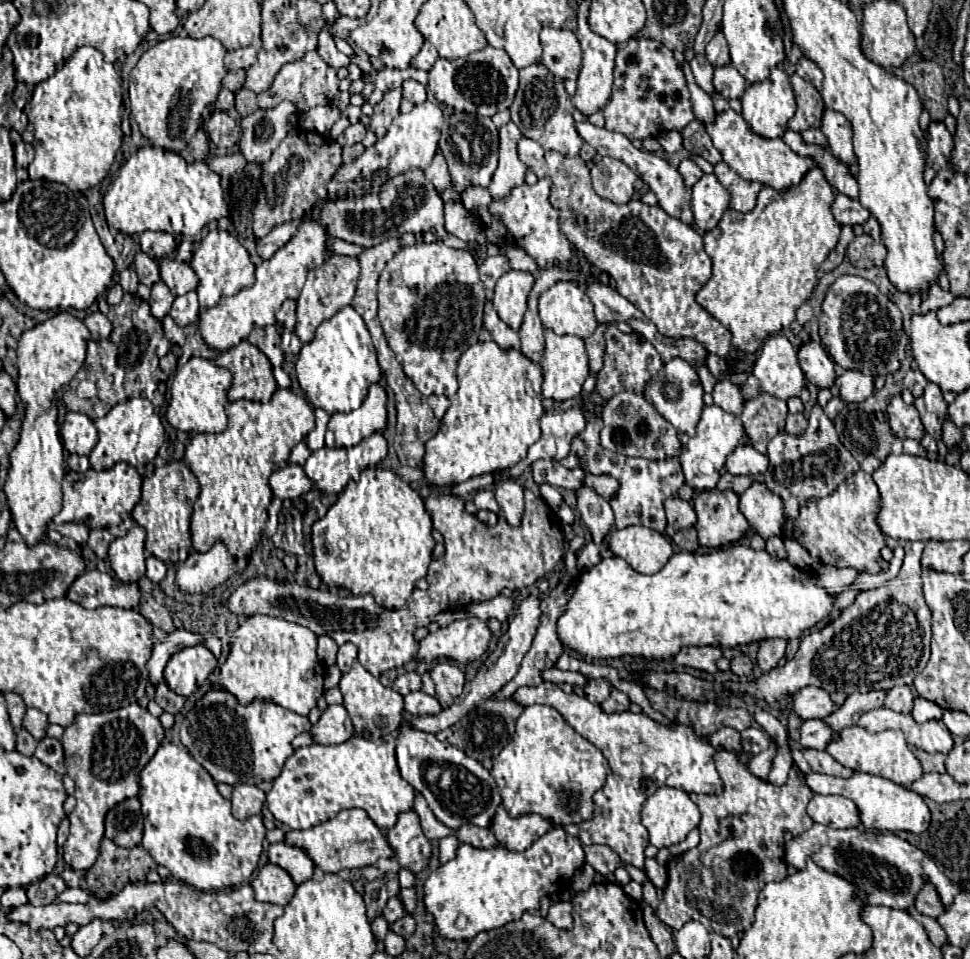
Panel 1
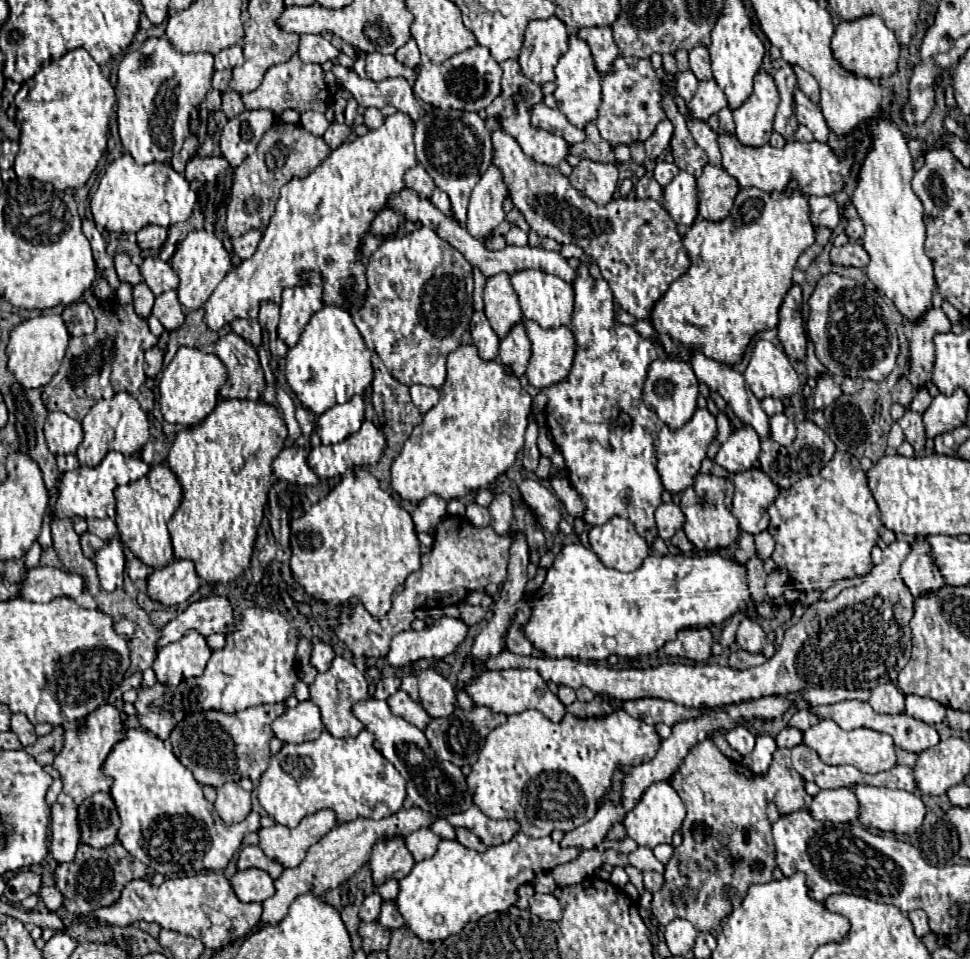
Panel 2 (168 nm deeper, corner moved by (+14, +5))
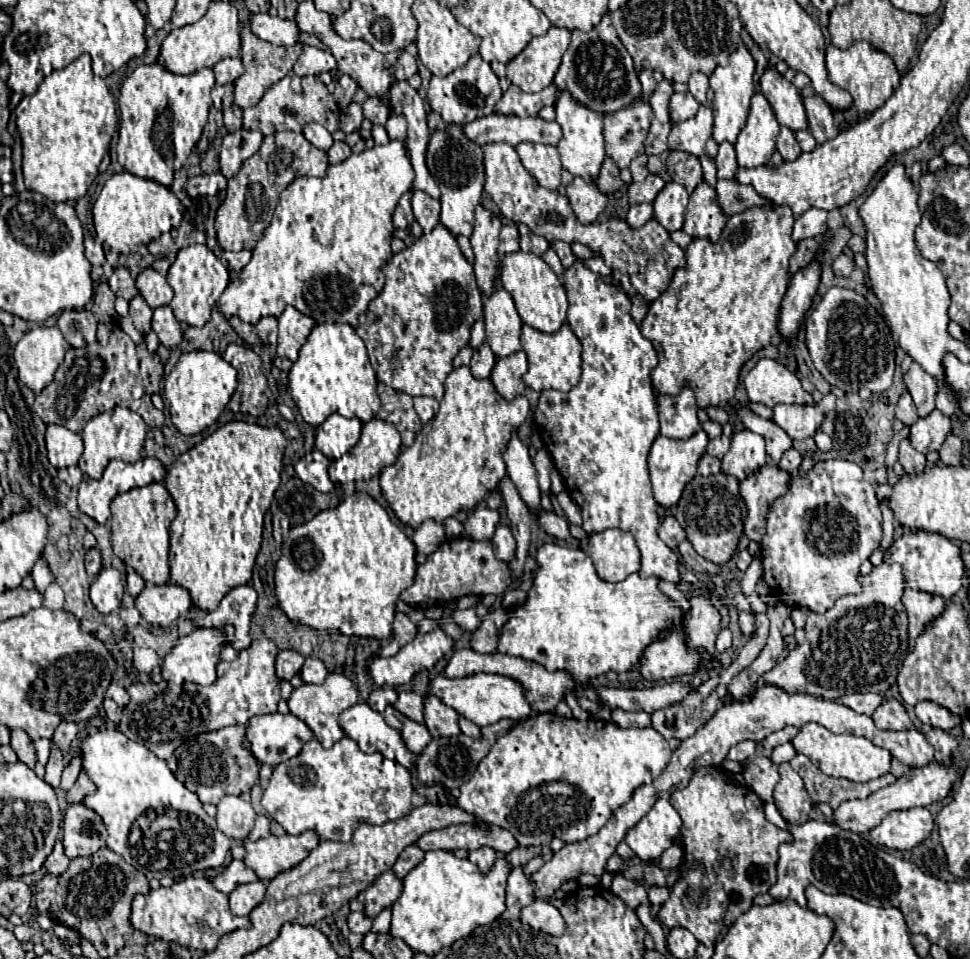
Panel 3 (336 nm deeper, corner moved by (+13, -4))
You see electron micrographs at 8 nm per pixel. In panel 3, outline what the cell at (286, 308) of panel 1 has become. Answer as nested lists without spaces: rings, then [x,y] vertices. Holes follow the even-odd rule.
[[[273,316],[261,318],[255,328],[257,328],[257,334],[259,334],[261,342],[263,342],[263,344],[269,344],[269,336],[277,332],[277,318],[273,318]]]

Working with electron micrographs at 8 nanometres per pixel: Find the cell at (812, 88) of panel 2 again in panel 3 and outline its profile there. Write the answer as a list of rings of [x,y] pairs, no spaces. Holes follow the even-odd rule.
[[[817,94],[803,98],[803,106],[809,122],[809,132],[813,134],[817,144],[827,142],[839,134],[839,126],[835,124],[831,108]]]

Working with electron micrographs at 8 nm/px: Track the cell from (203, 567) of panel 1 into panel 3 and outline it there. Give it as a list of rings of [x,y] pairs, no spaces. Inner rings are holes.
[[[145,584],[143,592],[135,598],[135,608],[153,626],[167,628],[181,614],[191,608],[191,596],[185,588],[175,584]]]

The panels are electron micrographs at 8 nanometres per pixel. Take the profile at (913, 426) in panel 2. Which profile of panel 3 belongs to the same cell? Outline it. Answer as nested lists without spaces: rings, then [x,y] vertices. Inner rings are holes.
[[[909,438],[903,440],[901,446],[899,446],[899,462],[901,462],[901,466],[903,466],[903,470],[905,470],[907,474],[921,474],[921,472],[925,470],[925,464],[927,464],[927,462],[925,462],[925,454],[917,452],[917,450],[911,446]]]

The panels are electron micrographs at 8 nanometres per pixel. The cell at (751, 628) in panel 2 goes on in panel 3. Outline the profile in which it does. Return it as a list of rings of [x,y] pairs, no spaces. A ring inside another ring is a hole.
[[[739,612],[739,626],[745,636],[751,636],[755,630],[755,618],[751,612]]]

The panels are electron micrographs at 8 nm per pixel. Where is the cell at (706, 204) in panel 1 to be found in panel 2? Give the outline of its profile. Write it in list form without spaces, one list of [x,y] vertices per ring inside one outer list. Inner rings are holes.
[[[680,171],[678,177],[674,177],[664,187],[664,207],[678,225],[688,227],[696,221],[698,189],[696,189],[696,179],[690,173]]]

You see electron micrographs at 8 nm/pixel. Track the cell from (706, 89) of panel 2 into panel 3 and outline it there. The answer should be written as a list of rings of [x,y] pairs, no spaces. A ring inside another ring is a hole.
[[[701,106],[697,116],[689,118],[687,122],[679,122],[671,128],[669,150],[687,152],[699,158],[705,154],[705,142],[709,140],[711,130],[713,130],[713,112],[711,108]]]

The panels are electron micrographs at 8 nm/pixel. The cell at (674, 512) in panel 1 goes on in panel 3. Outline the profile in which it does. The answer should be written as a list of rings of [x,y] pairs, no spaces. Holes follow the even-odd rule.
[[[667,516],[661,526],[659,526],[659,538],[669,546],[669,548],[677,548],[679,542],[685,540],[685,530],[681,528],[681,524],[673,518],[673,516]]]

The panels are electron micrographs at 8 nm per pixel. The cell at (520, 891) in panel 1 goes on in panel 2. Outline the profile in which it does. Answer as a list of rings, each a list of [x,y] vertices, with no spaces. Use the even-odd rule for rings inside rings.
[[[522,831],[512,841],[488,847],[484,853],[460,845],[456,839],[442,839],[436,855],[416,863],[410,875],[400,881],[396,905],[416,937],[424,941],[446,939],[460,933],[470,921],[478,921],[488,913],[508,911],[518,901],[518,887],[532,883],[542,871],[576,859],[578,853],[578,849],[562,847],[552,837],[534,839]]]

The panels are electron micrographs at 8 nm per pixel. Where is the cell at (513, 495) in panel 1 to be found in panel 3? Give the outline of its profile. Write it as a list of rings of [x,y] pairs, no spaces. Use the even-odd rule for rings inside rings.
[[[499,524],[497,530],[495,530],[495,536],[493,536],[493,550],[495,550],[495,556],[509,564],[513,560],[513,554],[515,554],[515,538],[511,534],[511,528],[505,526],[505,524]]]

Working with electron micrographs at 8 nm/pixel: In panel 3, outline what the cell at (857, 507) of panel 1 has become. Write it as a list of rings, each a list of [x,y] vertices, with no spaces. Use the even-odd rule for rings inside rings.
[[[823,460],[823,462],[817,462],[805,476],[791,480],[787,494],[783,494],[781,498],[777,498],[777,502],[773,502],[773,506],[769,510],[769,516],[767,516],[765,538],[761,538],[761,542],[759,542],[761,564],[763,564],[763,580],[769,584],[771,594],[779,596],[779,600],[785,606],[791,606],[791,608],[809,608],[811,612],[819,612],[821,614],[821,612],[829,610],[837,598],[861,592],[861,584],[857,582],[859,566],[861,566],[861,562],[865,562],[871,556],[871,552],[875,548],[879,548],[879,542],[881,542],[881,508],[879,508],[879,500],[875,496],[873,486],[863,478],[863,470],[857,464],[849,462],[849,460]]]

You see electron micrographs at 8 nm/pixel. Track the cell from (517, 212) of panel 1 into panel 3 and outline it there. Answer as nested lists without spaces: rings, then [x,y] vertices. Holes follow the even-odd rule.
[[[589,258],[589,260],[585,260],[585,264],[587,264],[593,272],[597,272],[597,274],[611,276],[611,270],[609,270],[609,266],[605,266],[605,260],[603,260],[603,258]]]

